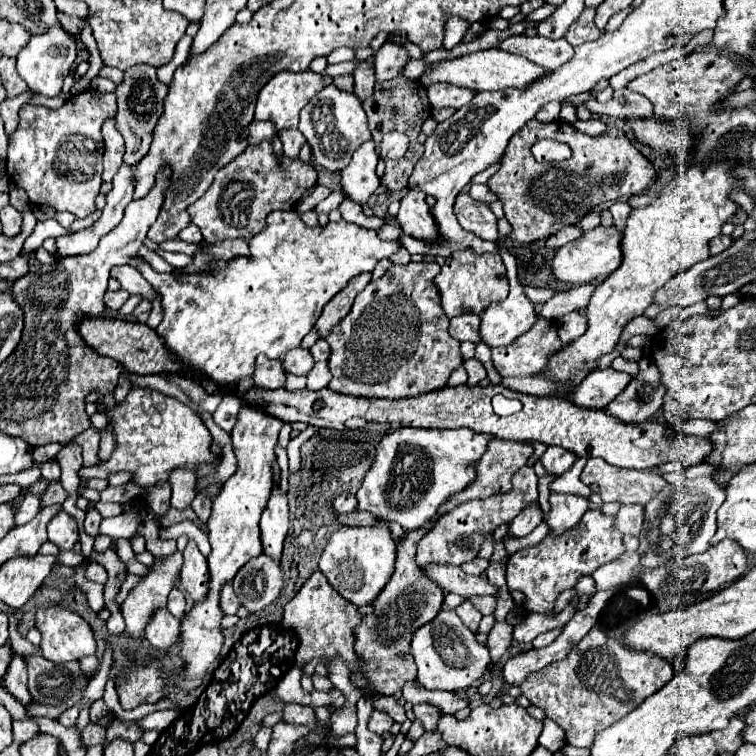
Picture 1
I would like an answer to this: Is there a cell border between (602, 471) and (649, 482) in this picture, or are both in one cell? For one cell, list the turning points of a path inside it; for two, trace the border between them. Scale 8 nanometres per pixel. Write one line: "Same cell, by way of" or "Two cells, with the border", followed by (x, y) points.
Same cell, by way of (626, 476)

